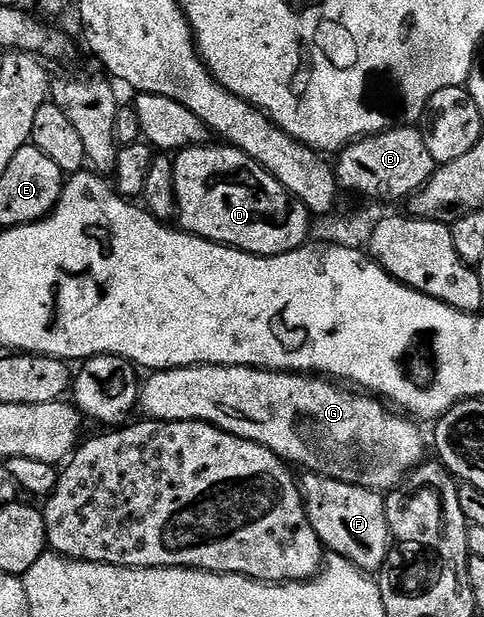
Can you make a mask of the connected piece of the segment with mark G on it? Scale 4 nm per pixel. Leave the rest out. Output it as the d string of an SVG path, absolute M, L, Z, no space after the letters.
M191 365L181 369L162 369L149 377L152 378L141 384L138 402L139 412L145 418L154 421L205 421L230 435L264 445L283 457L285 462L293 466L302 465L303 470L322 477L333 477L367 489L391 491L426 457L424 437L416 426L419 424L411 416L389 407L375 395L353 391L323 375L255 369L252 365Z

